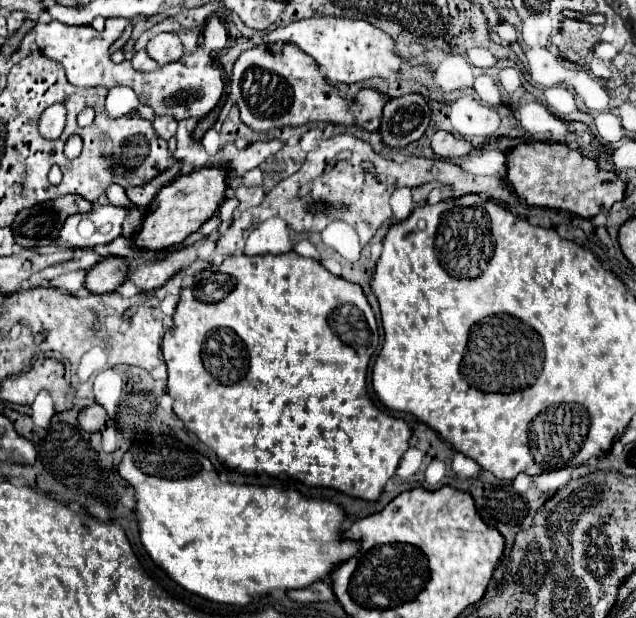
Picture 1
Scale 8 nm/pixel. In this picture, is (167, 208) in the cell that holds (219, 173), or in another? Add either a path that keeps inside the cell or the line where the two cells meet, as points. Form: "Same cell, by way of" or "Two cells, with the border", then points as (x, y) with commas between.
Same cell, by way of (205, 192), (167, 207)

